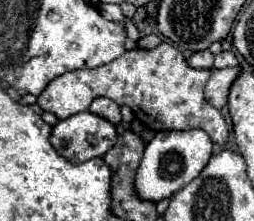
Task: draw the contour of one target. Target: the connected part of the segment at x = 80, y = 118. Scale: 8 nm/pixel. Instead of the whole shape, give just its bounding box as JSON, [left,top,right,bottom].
[50,111,116,163]

